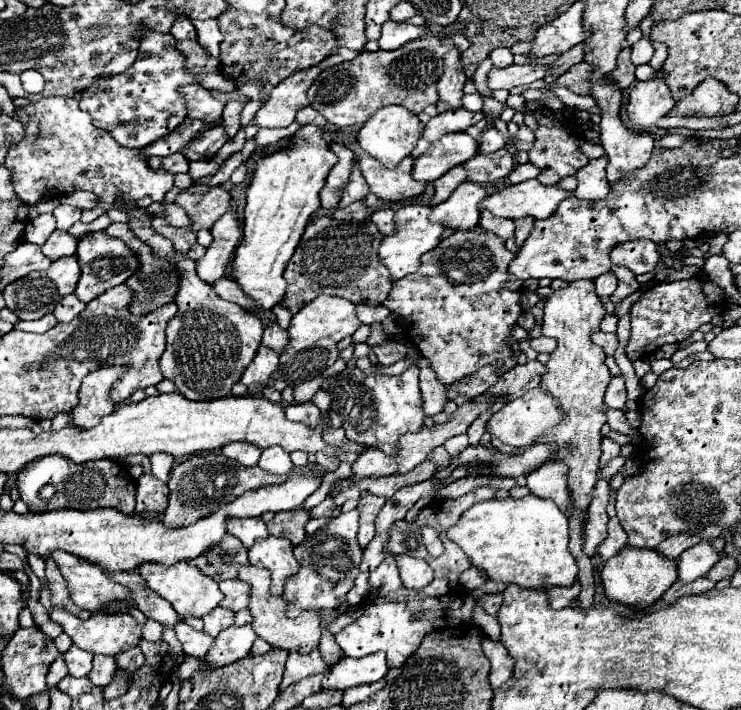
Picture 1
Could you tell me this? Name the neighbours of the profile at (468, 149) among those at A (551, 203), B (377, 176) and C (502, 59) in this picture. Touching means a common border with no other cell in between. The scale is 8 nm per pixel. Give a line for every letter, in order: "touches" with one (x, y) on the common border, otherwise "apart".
A: apart
B: touches (414, 177)
C: apart

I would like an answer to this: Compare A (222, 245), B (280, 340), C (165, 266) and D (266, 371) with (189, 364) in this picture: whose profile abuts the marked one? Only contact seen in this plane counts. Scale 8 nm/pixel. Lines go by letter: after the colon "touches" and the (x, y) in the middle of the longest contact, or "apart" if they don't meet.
A: touches (200, 277)
B: touches (263, 332)
C: touches (159, 256)
D: touches (250, 361)

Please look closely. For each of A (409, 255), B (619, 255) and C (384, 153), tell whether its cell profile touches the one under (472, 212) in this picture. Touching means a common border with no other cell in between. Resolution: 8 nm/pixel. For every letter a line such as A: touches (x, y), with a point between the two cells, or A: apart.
A: touches (435, 221)
B: apart
C: apart

